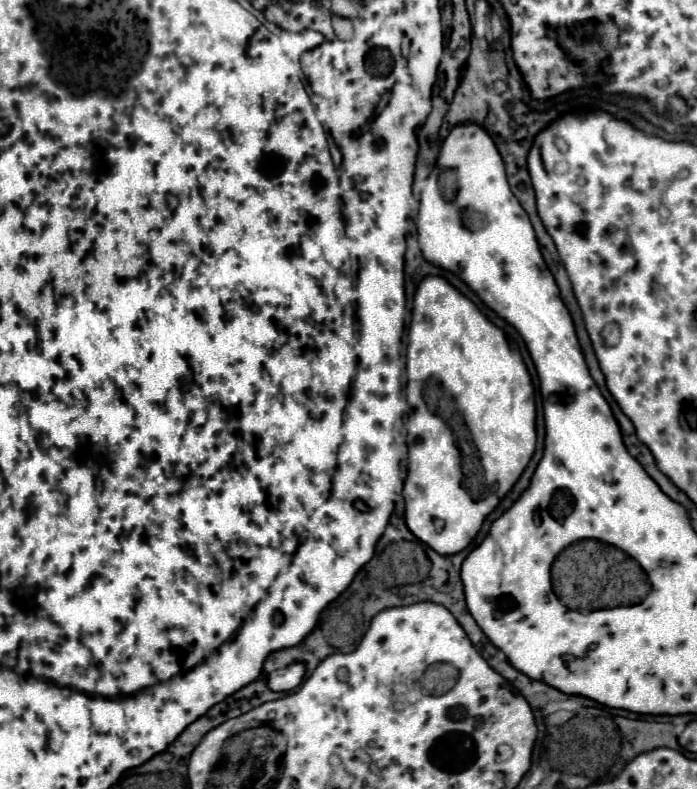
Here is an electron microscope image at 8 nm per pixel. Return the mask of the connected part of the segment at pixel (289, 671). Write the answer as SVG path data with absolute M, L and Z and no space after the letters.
M294 662L266 676L267 685L275 692L289 692L302 683L304 674L306 674L306 666L302 662Z

